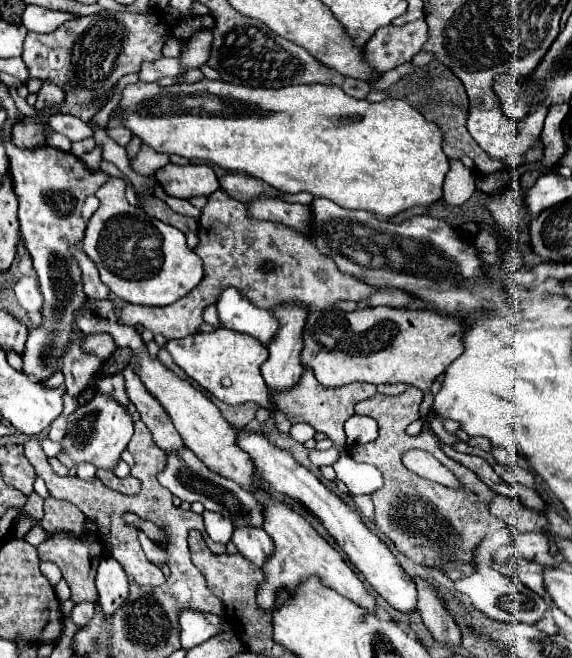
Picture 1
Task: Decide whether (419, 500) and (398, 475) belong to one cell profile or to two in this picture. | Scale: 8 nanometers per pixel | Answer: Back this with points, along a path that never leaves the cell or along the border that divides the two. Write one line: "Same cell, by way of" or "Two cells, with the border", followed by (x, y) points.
Same cell, by way of (408, 486)

